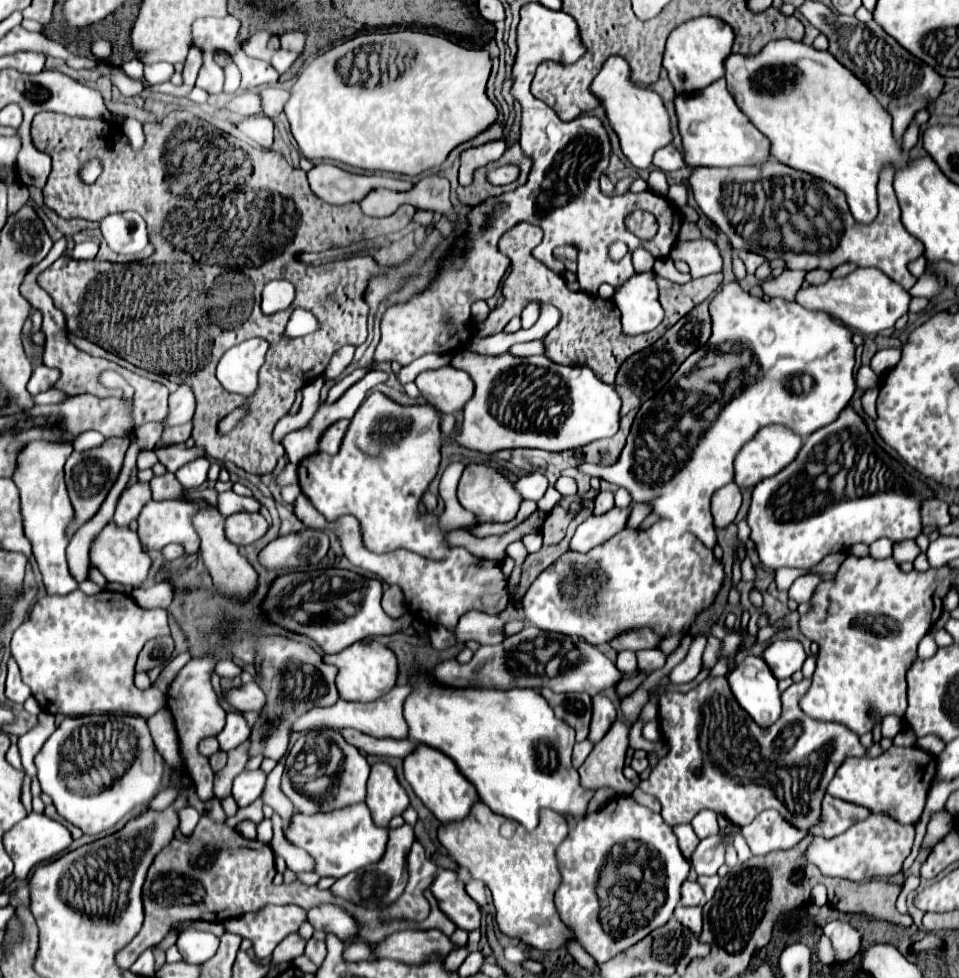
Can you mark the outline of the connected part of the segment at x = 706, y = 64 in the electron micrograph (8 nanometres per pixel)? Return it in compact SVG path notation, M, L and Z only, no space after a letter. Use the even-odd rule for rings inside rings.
M697 17L675 27L667 39L665 57L663 57L663 67L669 73L675 93L699 91L711 85L713 81L721 79L725 75L723 61L731 53L733 37L735 37L733 29L715 17Z

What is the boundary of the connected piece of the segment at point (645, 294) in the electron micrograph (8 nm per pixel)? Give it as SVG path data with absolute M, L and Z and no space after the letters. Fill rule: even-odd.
M635 273L621 289L615 289L613 303L621 311L623 331L627 335L653 331L663 319L653 273Z

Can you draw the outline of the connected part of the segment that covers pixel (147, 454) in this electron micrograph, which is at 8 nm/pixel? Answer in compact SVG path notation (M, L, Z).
M142 450L137 458L137 469L138 470L145 470L150 469L155 465L155 463L158 463L158 459L153 453L152 450Z

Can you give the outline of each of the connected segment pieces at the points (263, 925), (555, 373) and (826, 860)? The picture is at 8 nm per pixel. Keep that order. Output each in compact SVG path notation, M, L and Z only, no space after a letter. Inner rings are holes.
M265 905L259 911L245 913L223 923L225 931L251 939L257 959L265 959L273 949L305 923L305 909L299 905Z
M461 351L451 359L451 365L473 377L475 391L465 405L465 419L455 441L467 449L495 453L501 449L531 447L543 451L565 451L587 445L589 441L613 437L619 429L621 399L613 385L599 381L589 367L567 367L549 361L547 357L515 357L509 351L495 357L481 357L473 351Z
M871 813L865 821L859 821L841 837L813 837L805 849L805 859L817 865L827 877L841 877L849 881L861 881L863 877L893 877L901 871L903 861L909 857L913 841L915 823L901 825L893 821L893 817L885 817L885 813Z

